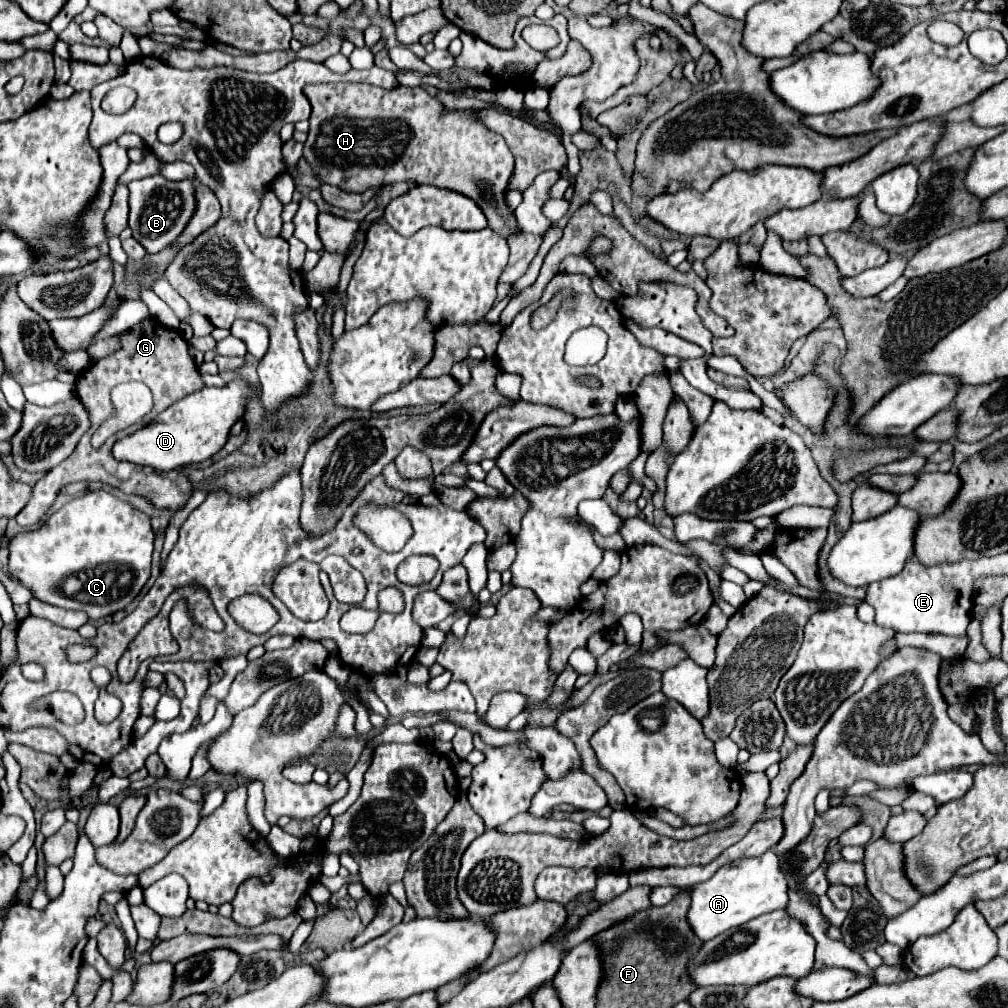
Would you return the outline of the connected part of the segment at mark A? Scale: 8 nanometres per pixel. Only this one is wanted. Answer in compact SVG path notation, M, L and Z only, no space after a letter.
M772 850L758 858L744 858L722 866L710 880L696 884L692 888L692 904L688 910L688 922L692 932L702 940L712 940L714 936L738 928L748 920L784 908L788 902L788 882L780 872L778 858Z

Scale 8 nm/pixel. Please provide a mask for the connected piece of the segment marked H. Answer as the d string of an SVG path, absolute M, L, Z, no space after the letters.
M336 82L304 88L310 104L310 132L304 142L304 158L312 164L314 172L328 184L344 188L344 192L366 192L376 186L394 184L400 180L414 180L416 184L430 184L438 188L456 190L470 196L488 218L492 230L500 236L518 232L514 216L506 210L504 192L508 178L514 170L514 156L506 140L488 130L484 124L472 118L472 110L452 112L442 118L442 104L432 98L422 86L398 86L388 92L364 82Z

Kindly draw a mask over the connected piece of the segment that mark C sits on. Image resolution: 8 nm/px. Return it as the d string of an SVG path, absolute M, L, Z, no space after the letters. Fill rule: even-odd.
M88 492L72 498L36 530L22 530L12 538L8 574L20 580L34 598L68 610L84 610L90 620L100 620L124 610L138 596L150 578L152 542L154 532L144 512L110 492ZM70 576L72 590L66 588Z

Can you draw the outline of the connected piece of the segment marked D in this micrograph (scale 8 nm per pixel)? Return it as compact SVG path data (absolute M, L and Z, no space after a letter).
M234 380L226 388L202 388L172 404L146 426L120 438L112 446L112 456L120 462L150 466L158 472L170 472L180 466L204 462L212 458L226 442L236 418L246 410L248 388L242 380Z

